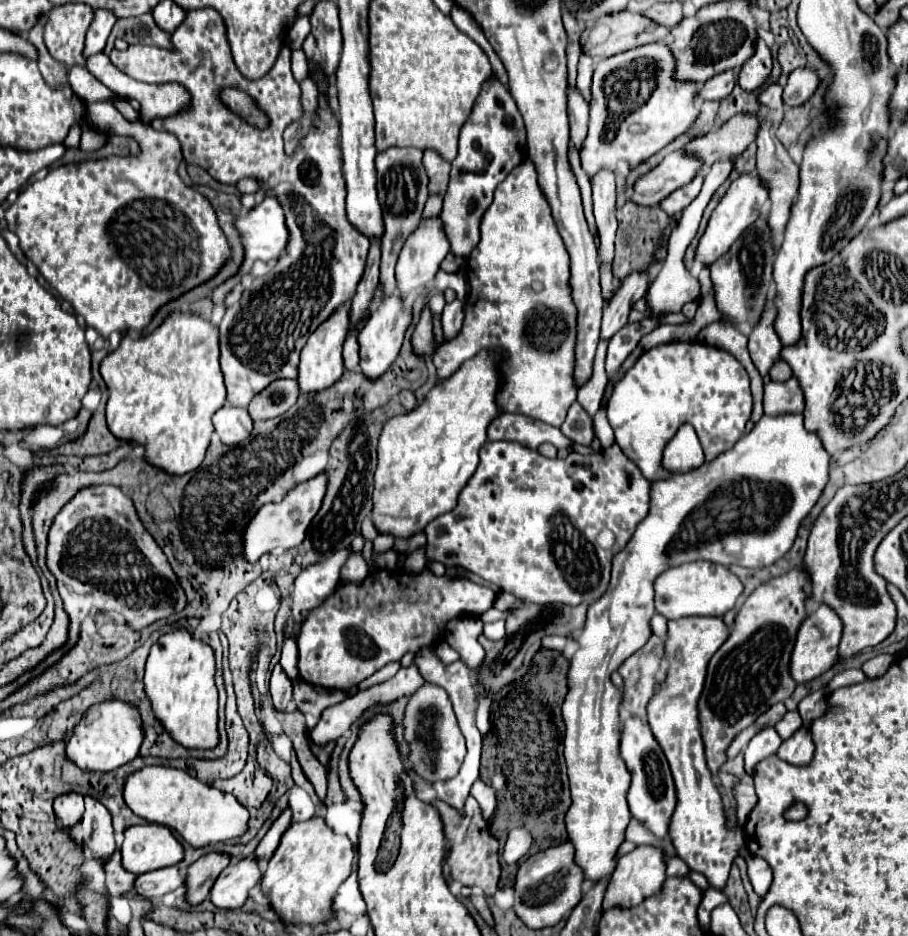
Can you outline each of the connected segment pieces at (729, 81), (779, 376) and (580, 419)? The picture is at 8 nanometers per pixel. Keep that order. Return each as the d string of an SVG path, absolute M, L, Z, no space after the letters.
M725 71L725 73L715 75L713 79L705 81L703 87L697 91L697 97L701 101L719 101L719 99L725 99L733 91L735 83L737 83L737 79L733 79L733 73Z
M779 359L779 361L771 367L769 375L771 375L773 381L787 381L787 379L791 377L791 367L789 367L783 359Z
M577 401L569 407L567 419L561 425L561 431L573 443L581 443L581 445L591 445L593 443L593 421L591 421L591 415Z

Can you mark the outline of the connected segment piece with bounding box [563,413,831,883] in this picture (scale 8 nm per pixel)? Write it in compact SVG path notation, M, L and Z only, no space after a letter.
M763 415L757 427L737 441L735 447L723 451L713 461L703 463L699 469L675 475L663 481L651 483L651 507L647 517L637 525L629 545L617 557L613 557L613 571L609 589L589 607L587 623L577 637L579 649L573 655L569 667L569 693L563 703L565 721L565 763L571 787L571 807L565 815L565 825L569 841L575 847L575 863L585 871L585 881L599 883L613 875L617 865L619 847L625 841L625 831L631 821L631 813L625 801L629 789L629 771L619 757L619 705L621 693L611 683L609 675L637 649L641 649L651 637L649 619L655 613L653 607L653 581L659 573L669 567L677 567L691 561L711 561L741 567L769 567L781 559L793 545L797 529L803 517L813 509L825 485L829 483L831 455L825 451L821 437L807 431L803 425L803 415Z

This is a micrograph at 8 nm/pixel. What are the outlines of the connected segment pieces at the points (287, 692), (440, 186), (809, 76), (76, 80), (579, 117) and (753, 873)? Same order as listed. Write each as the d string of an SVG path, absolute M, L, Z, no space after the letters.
M277 663L273 667L273 673L271 673L271 697L273 697L273 705L277 711L285 711L291 697L293 697L293 687L291 687L291 679L287 677L287 673L283 671L283 667Z
M425 151L423 153L423 163L429 175L429 193L445 193L447 181L449 181L449 163L441 159L435 151Z
M795 69L783 89L783 103L789 107L803 105L817 89L817 75L811 69Z
M73 67L67 75L67 79L71 81L71 87L77 95L81 95L81 99L87 99L87 103L93 101L101 101L103 97L115 97L113 91L109 91L103 83L99 83L85 67Z
M567 89L569 99L569 123L571 123L571 141L577 151L581 151L583 141L587 137L587 123L589 123L589 107L579 95L577 89Z
M747 855L745 861L747 861L747 867L749 867L749 879L751 879L755 893L759 897L765 897L769 887L771 887L771 881L773 881L773 873L771 873L769 863L761 857L755 857L755 855Z

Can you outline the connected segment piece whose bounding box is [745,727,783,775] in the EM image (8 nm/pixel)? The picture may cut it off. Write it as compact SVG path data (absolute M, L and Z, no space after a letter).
M765 727L761 729L747 745L745 749L745 771L751 775L753 773L753 765L769 755L773 755L779 745L781 745L781 737L777 735L777 731L773 727Z

